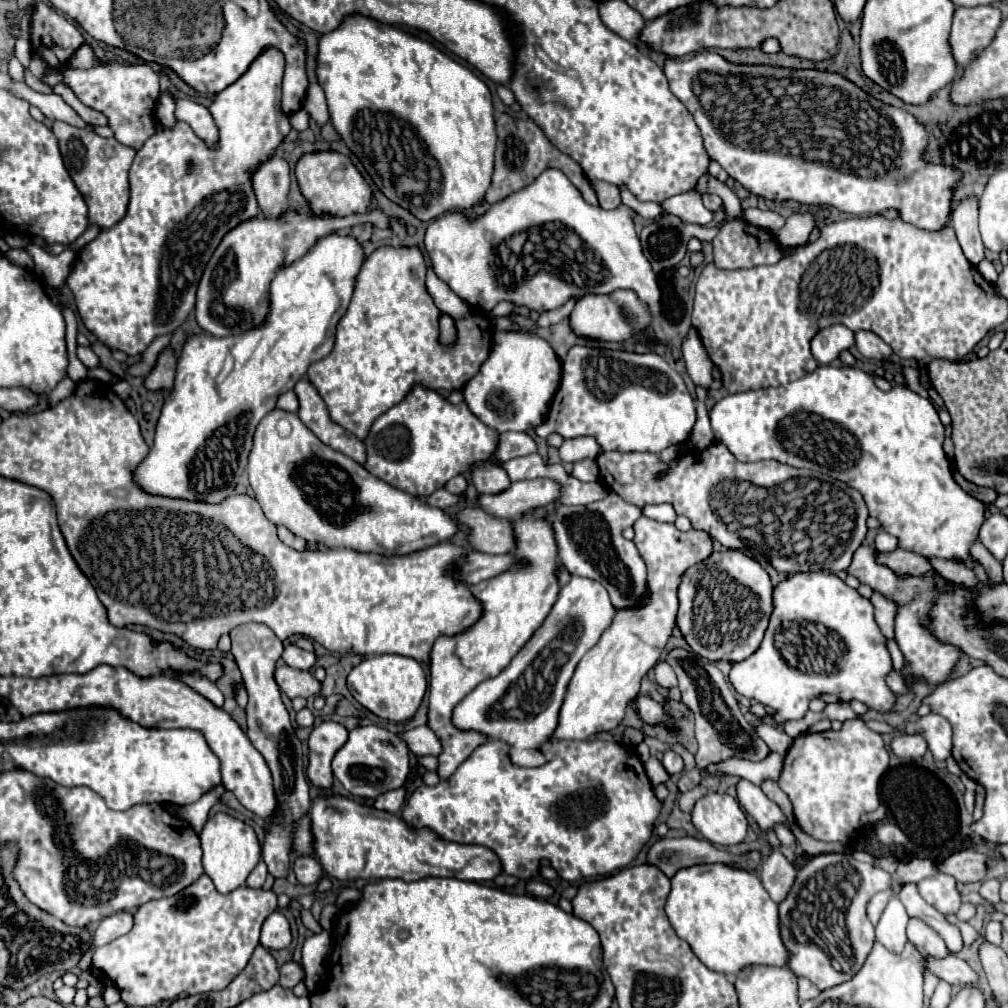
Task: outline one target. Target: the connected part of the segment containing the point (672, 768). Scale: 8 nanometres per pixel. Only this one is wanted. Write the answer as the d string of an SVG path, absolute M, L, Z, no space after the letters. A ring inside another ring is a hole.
M667 752L665 754L665 758L663 758L663 766L665 766L665 770L671 774L671 776L675 776L675 774L681 774L683 772L683 768L685 768L685 762L683 762L683 758L679 756L679 754L675 754L675 752Z

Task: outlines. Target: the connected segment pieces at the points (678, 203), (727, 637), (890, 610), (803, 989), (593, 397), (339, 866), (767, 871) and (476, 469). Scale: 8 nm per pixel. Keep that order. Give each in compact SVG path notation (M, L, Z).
M697 190L667 198L661 206L667 210L667 213L675 214L677 218L681 218L681 222L687 222L687 224L702 226L713 220L714 216L711 211L703 206L701 194Z
M725 550L721 554L713 552L707 560L689 568L679 586L677 626L685 636L687 644L691 646L691 650L707 658L709 662L725 660L729 664L735 664L749 658L761 646L771 612L773 612L773 586L769 574L761 568L757 560L745 556L739 550Z
M873 592L871 602L875 606L875 620L877 620L879 628L881 628L881 632L887 638L893 638L893 624L895 624L895 616L897 616L899 606L891 598L887 598L887 596L879 594L879 592Z
M799 978L799 1000L801 1000L801 1002L815 998L819 992L821 992L821 990L819 990L813 982L809 982L809 980L805 980L805 978Z
M573 346L563 362L563 380L561 386L553 398L553 404L549 408L547 418L543 420L541 426L535 428L537 436L541 438L549 438L551 434L561 434L563 438L579 438L579 436L593 436L597 440L597 444L603 450L619 450L619 452L655 452L659 454L661 450L665 450L671 444L683 442L689 438L691 430L695 424L695 402L683 382L683 378L679 376L679 372L675 372L659 354L655 352L647 352L647 354L637 354L637 352L623 352L623 350L601 350L601 348L587 348L587 346Z
M319 794L311 804L313 852L325 872L339 880L421 880L425 876L457 876L459 880L493 880L501 862L485 846L463 846L437 838L431 830L411 830L397 814L359 804L341 794Z
M773 848L771 854L763 860L757 874L759 874L759 880L763 882L765 890L771 894L771 898L775 902L781 902L787 896L797 870L779 850Z
M477 462L471 466L471 482L479 494L495 494L509 486L507 472L491 462Z

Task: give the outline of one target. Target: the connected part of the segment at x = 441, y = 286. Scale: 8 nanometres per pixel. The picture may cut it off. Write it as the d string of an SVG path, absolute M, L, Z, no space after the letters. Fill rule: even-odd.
M431 266L427 270L427 290L433 296L433 300L441 312L449 314L451 318L467 316L467 312L469 312L467 304L463 304L463 300L435 274L435 270Z

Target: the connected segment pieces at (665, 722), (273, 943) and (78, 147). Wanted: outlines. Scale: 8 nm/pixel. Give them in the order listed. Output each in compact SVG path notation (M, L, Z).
M645 694L637 696L635 698L635 712L649 726L663 726L669 732L679 732L679 726L665 710L665 704L653 700L651 696L645 696Z
M279 912L269 914L261 928L261 946L267 950L283 950L291 944L291 940L293 936L289 920Z
M65 122L53 124L53 134L59 140L61 156L65 160L65 166L81 192L83 200L89 206L89 224L95 224L103 230L113 228L123 216L127 214L129 204L129 182L127 172L133 164L135 150L119 144L115 138L101 138L89 128L75 128Z

